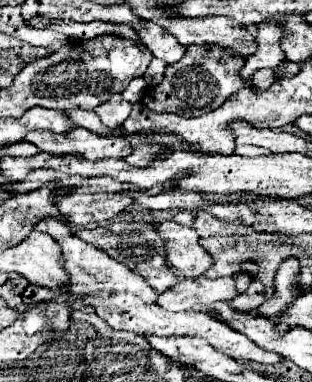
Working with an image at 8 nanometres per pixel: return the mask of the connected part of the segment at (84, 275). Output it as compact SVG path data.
M44 218L44 222L38 222L34 226L34 230L38 232L48 232L64 250L64 260L66 260L66 270L70 274L70 288L72 288L72 296L86 304L86 306L94 306L98 316L104 318L112 328L116 330L128 330L128 332L136 332L136 334L146 334L152 332L156 336L194 336L194 338L204 338L208 340L216 350L232 356L232 358L240 358L240 360L252 360L252 362L260 362L260 364L278 364L284 360L284 356L276 354L276 352L268 352L258 348L252 340L248 340L244 334L228 328L224 322L216 320L210 314L204 312L196 312L196 310L184 310L184 312L166 312L164 308L160 308L154 300L156 300L156 292L154 288L150 288L146 284L146 280L138 274L134 274L130 268L126 268L124 264L116 262L114 258L110 258L106 252L82 242L80 238L72 236L70 228L66 222L60 222L56 218Z

